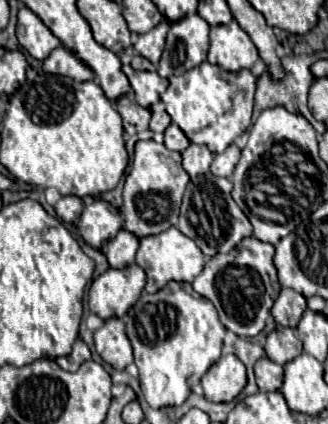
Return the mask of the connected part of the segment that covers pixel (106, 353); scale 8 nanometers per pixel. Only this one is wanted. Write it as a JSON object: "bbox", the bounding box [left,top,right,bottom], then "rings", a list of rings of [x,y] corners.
{"bbox":[94,318,132,370],"rings":[[[108,318],[94,334],[94,342],[102,360],[112,364],[116,370],[124,370],[132,362],[132,346],[120,318]]]}

